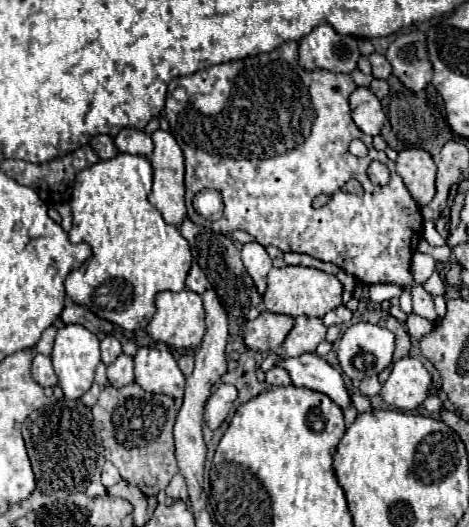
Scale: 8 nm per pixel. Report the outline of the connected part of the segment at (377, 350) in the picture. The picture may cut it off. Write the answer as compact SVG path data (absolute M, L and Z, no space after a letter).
M357 323L343 333L337 357L343 373L359 383L367 375L381 373L391 363L393 349L395 337L389 329L371 323Z

